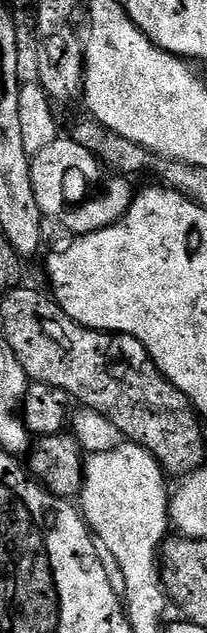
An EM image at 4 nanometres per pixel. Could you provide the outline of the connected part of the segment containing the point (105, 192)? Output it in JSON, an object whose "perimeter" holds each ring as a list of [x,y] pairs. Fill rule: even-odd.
{"perimeter":[[[65,138],[51,142],[51,146],[43,146],[39,154],[32,156],[29,166],[35,202],[42,217],[49,219],[50,216],[51,219],[57,220],[61,216],[66,230],[77,236],[85,236],[89,232],[98,232],[111,226],[133,205],[135,188],[125,181],[128,179],[113,174],[109,175],[110,177],[101,176],[97,180],[96,174],[93,173],[93,164],[95,165],[95,157],[92,152],[76,144],[72,138]],[[71,172],[78,172],[89,183],[89,193],[86,194],[85,201],[75,205],[74,208],[69,208],[69,200],[65,197],[65,179]]]}

